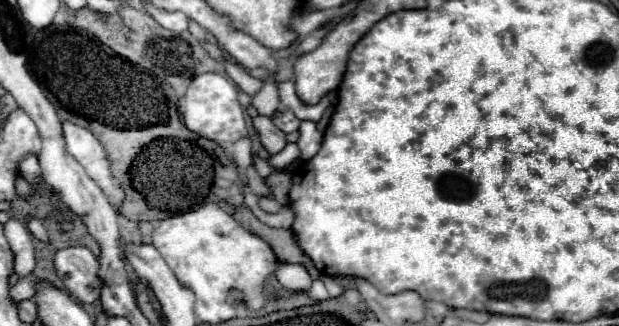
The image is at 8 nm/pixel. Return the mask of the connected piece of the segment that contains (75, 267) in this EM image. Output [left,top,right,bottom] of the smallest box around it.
[54,247,100,303]

